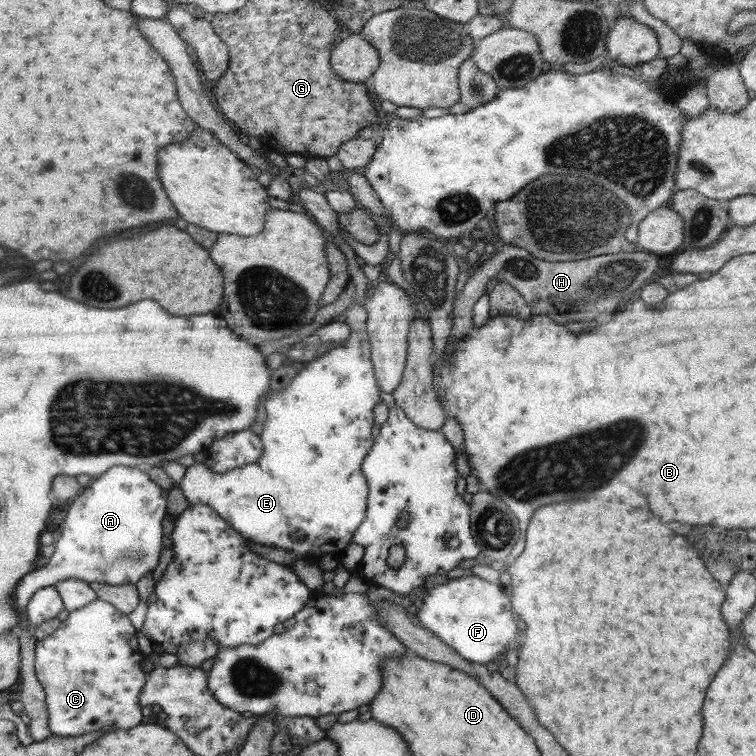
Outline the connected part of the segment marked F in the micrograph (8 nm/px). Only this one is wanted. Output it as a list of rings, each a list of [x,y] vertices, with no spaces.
[[[475,574],[449,579],[430,588],[417,619],[444,644],[469,660],[486,665],[508,649],[508,644],[520,636],[512,620],[512,606],[501,584],[488,582]]]

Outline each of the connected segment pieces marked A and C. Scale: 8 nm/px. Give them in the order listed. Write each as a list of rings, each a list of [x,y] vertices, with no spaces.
[[[112,466],[102,476],[90,480],[92,484],[83,487],[72,499],[72,504],[64,519],[64,529],[58,541],[54,542],[54,553],[48,564],[35,568],[16,585],[13,600],[19,612],[26,610],[30,598],[39,588],[54,587],[61,580],[77,578],[87,583],[104,583],[109,585],[133,584],[142,576],[153,571],[159,565],[162,550],[162,519],[167,515],[166,496],[168,490],[160,488],[147,472],[137,467]]]
[[[96,599],[94,602],[71,612],[66,620],[60,623],[60,626],[52,631],[52,634],[45,636],[42,640],[37,640],[35,646],[35,674],[37,680],[40,682],[45,692],[46,706],[48,710],[49,727],[50,732],[54,736],[60,736],[60,738],[76,738],[76,736],[84,736],[84,734],[90,734],[90,732],[100,732],[102,728],[106,726],[115,726],[115,728],[132,728],[136,726],[138,722],[143,719],[142,707],[140,707],[140,693],[144,690],[144,684],[146,684],[146,673],[142,671],[140,663],[144,661],[146,652],[144,646],[141,644],[140,632],[134,629],[134,626],[128,619],[128,615],[120,612],[115,606],[112,606],[109,602]]]

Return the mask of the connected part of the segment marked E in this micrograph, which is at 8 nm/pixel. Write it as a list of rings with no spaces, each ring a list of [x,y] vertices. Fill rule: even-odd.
[[[352,331],[348,340],[342,345],[325,352],[322,356],[315,358],[312,362],[306,362],[304,368],[298,370],[298,374],[292,380],[292,386],[282,390],[280,394],[272,393],[272,396],[264,402],[268,420],[264,423],[264,432],[258,435],[263,442],[263,453],[258,461],[248,465],[242,465],[226,472],[217,473],[208,469],[204,463],[194,462],[188,466],[184,478],[179,482],[179,487],[183,490],[189,503],[204,503],[211,506],[233,529],[237,530],[244,538],[248,538],[256,544],[269,547],[283,548],[293,550],[298,559],[309,560],[318,563],[324,554],[333,554],[335,558],[340,559],[343,550],[352,541],[354,531],[364,520],[367,509],[368,483],[362,474],[361,468],[364,457],[372,448],[372,426],[373,410],[376,403],[382,401],[378,392],[378,385],[375,377],[375,368],[371,361],[371,346],[369,343],[369,334],[367,331]]]

